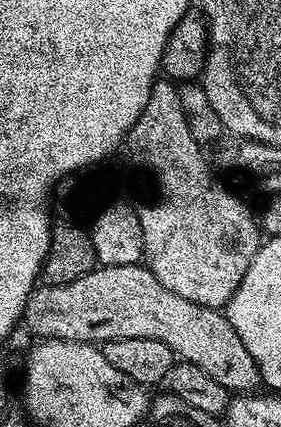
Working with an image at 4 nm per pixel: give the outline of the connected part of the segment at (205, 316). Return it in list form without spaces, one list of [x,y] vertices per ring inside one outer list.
[[[97,265],[88,274],[71,280],[61,286],[40,284],[28,297],[24,309],[23,325],[28,325],[37,335],[37,339],[65,338],[71,342],[90,342],[103,344],[119,338],[145,338],[146,340],[162,340],[166,348],[172,350],[177,359],[194,364],[206,372],[220,386],[225,386],[229,392],[256,392],[261,389],[262,379],[260,369],[246,352],[246,344],[238,336],[238,332],[230,324],[227,313],[221,312],[215,306],[194,304],[190,300],[182,300],[170,288],[166,288],[152,275],[147,265],[135,266],[102,266]]]

